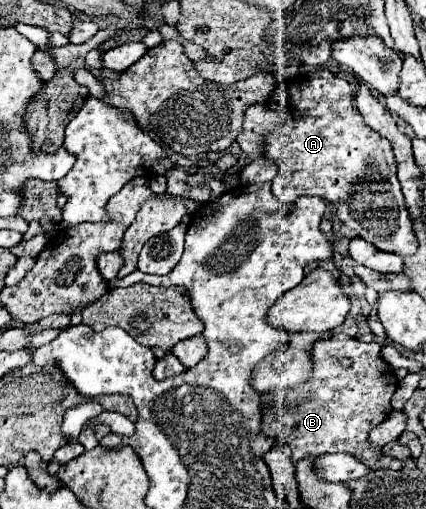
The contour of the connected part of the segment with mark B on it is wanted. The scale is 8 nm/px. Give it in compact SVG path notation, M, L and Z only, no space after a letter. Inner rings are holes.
M334 331L332 337L316 341L310 349L312 359L312 377L308 377L306 383L290 389L278 389L278 391L266 391L260 395L262 403L262 435L274 437L278 443L288 443L292 447L292 461L304 457L316 457L324 453L350 453L358 461L362 461L370 469L402 469L402 461L394 457L380 455L370 449L368 445L368 433L388 417L392 411L390 397L398 387L398 379L394 377L392 367L380 357L380 345L378 343L362 343L342 331ZM348 355L354 359L354 365L350 369L344 369L340 365L340 357Z

